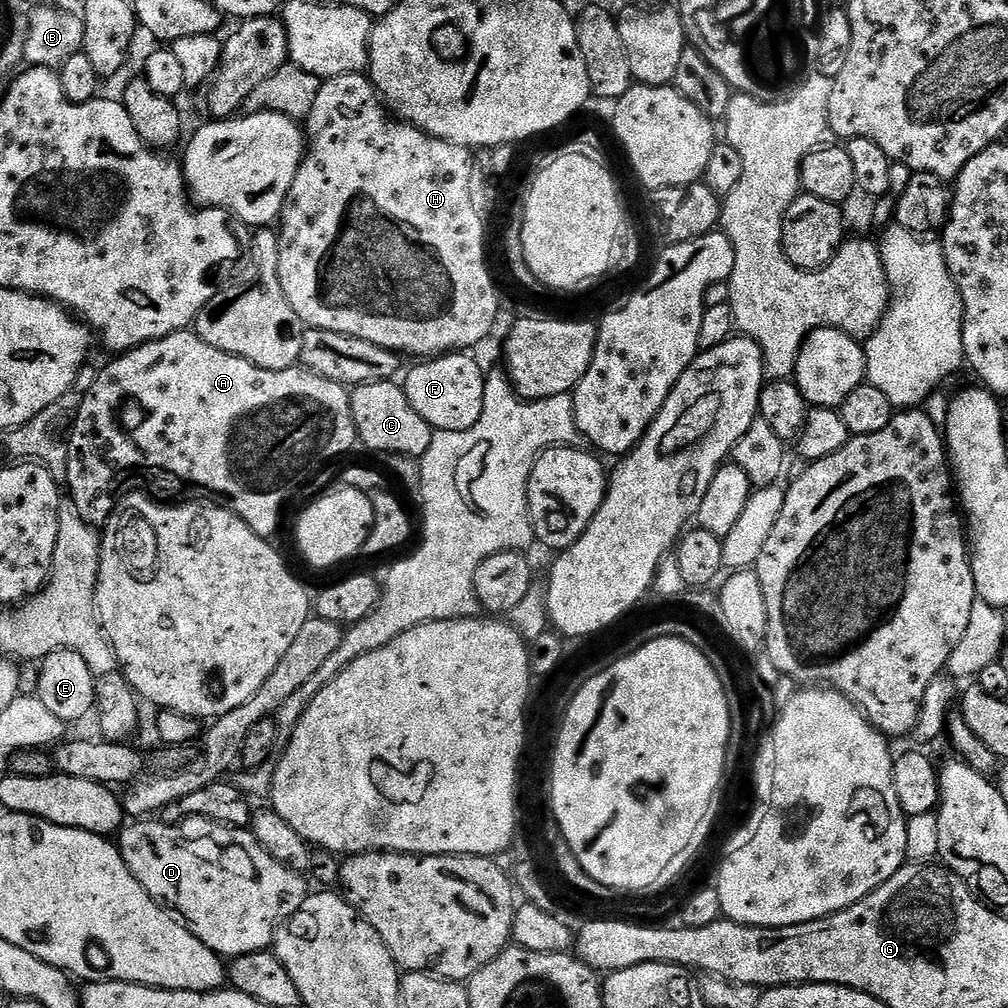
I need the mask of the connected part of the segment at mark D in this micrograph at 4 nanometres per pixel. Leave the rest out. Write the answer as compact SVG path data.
M144 818L139 822L132 822L132 825L130 824L131 823L121 827L118 833L118 847L122 858L126 862L126 866L130 870L130 874L134 874L134 878L138 878L138 882L146 890L146 894L150 894L150 898L154 898L157 904L163 906L165 909L174 910L175 915L179 917L183 923L187 924L189 930L191 930L202 943L206 946L210 946L210 950L214 950L221 958L231 958L241 956L242 954L254 954L255 952L265 951L265 949L273 943L277 925L280 924L286 912L284 907L286 907L287 904L292 904L290 906L299 905L306 896L306 891L304 891L305 877L301 875L301 873L295 872L294 869L288 867L287 864L275 860L274 857L257 842L251 831L242 828L229 828L226 824L215 824L212 820L201 820L199 818L189 818L178 825L161 824L159 819L156 818Z

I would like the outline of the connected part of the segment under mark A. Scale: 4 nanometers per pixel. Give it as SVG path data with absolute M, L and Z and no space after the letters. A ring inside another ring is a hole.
M185 330L175 332L161 340L151 340L140 344L129 352L119 353L103 369L96 373L94 386L83 393L78 407L74 413L74 419L70 424L70 431L66 436L68 446L68 461L66 462L66 474L68 483L66 485L67 495L76 512L90 525L102 526L110 519L118 508L118 498L131 493L133 490L143 490L147 495L160 502L176 502L181 498L203 498L213 504L219 504L221 508L230 510L254 534L265 538L272 538L276 527L280 524L280 511L288 500L288 495L315 470L319 464L340 456L352 448L352 443L357 443L356 427L352 417L352 402L347 387L330 378L322 378L318 374L308 371L303 366L287 368L286 370L262 370L257 364L246 362L234 354L226 354L222 350L214 350L195 331Z

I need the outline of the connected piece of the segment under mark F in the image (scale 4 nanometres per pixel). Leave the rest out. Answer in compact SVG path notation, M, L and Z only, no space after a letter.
M445 354L425 359L417 368L408 372L402 387L408 401L419 416L426 418L433 429L441 432L470 430L478 418L482 418L484 405L485 369L480 369L472 354Z

